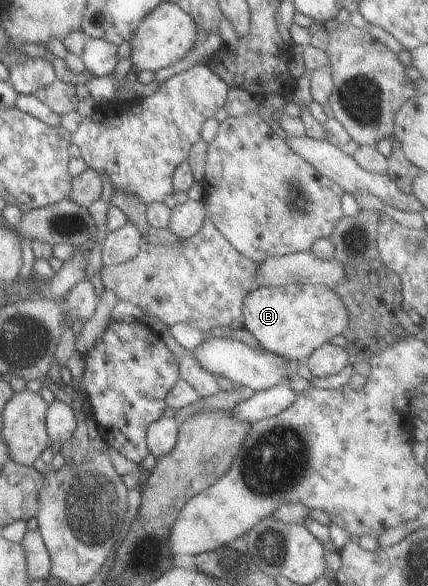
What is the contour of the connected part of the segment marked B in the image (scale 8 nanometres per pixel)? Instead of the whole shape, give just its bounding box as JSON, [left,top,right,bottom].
[241,284,349,364]

